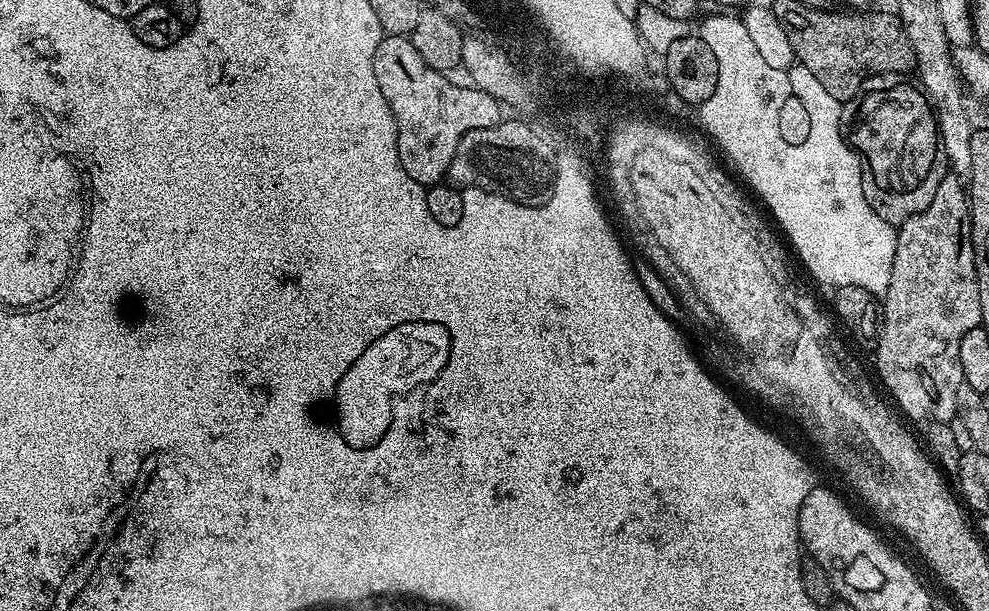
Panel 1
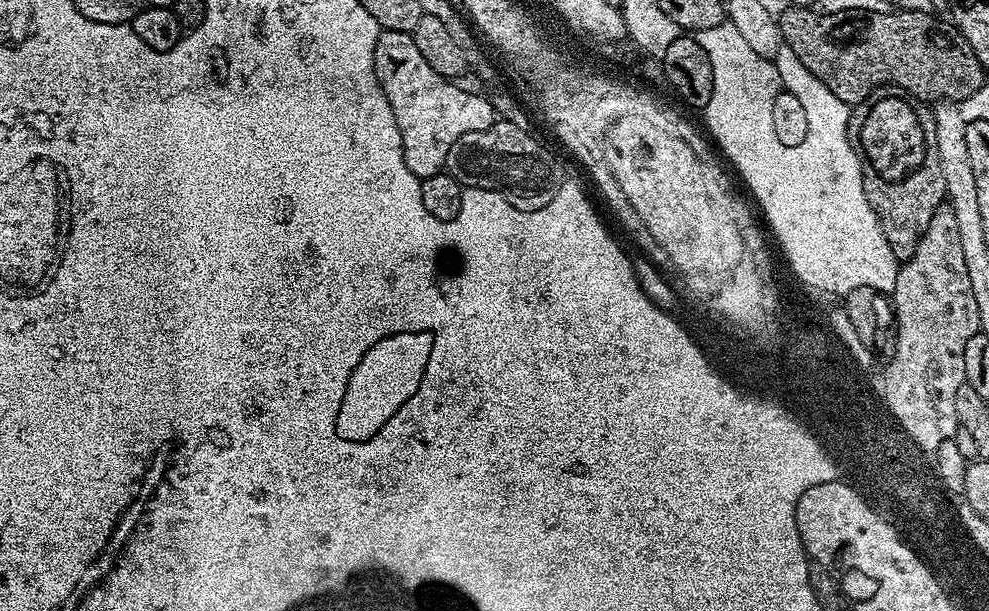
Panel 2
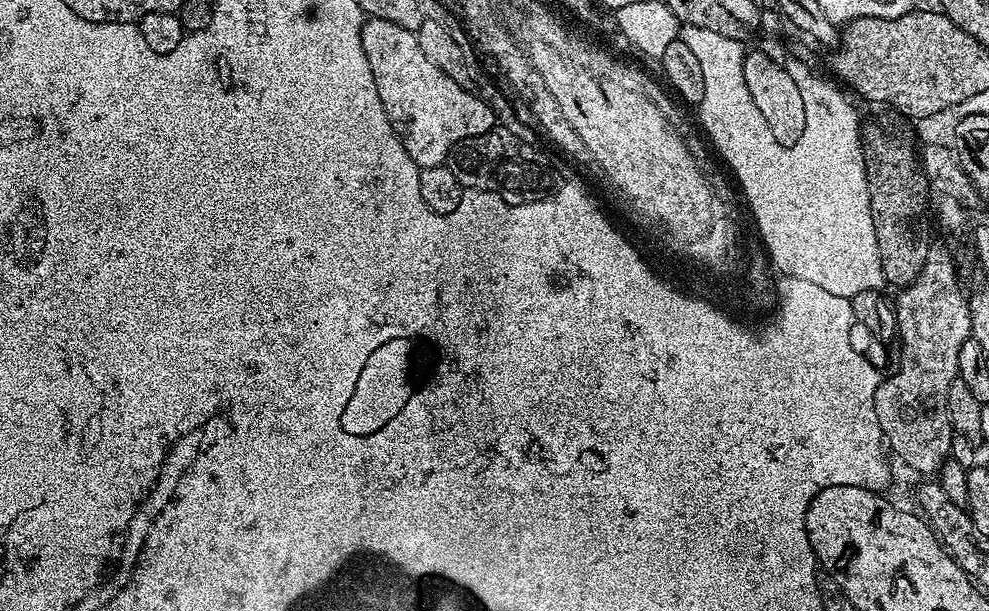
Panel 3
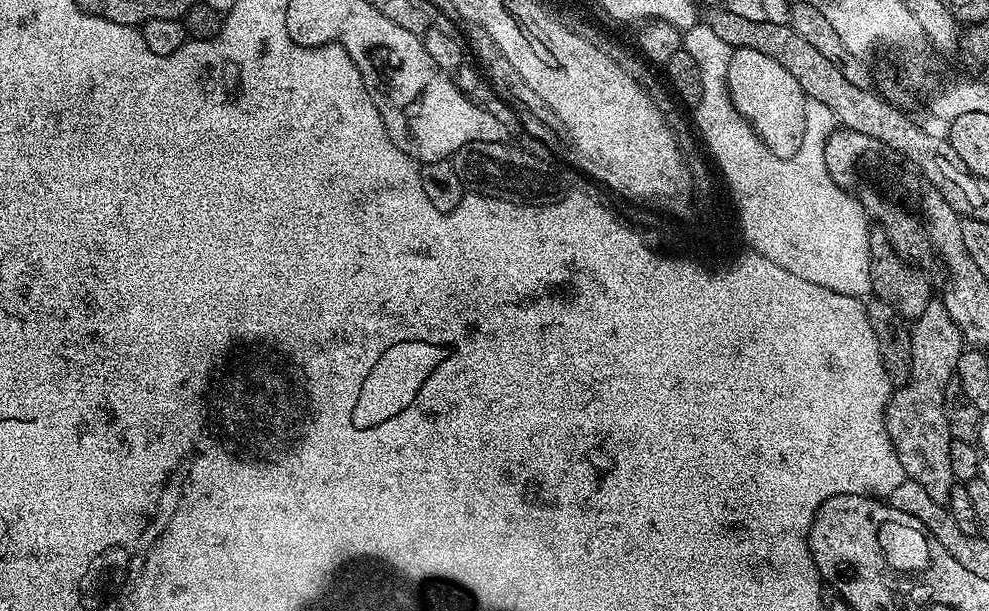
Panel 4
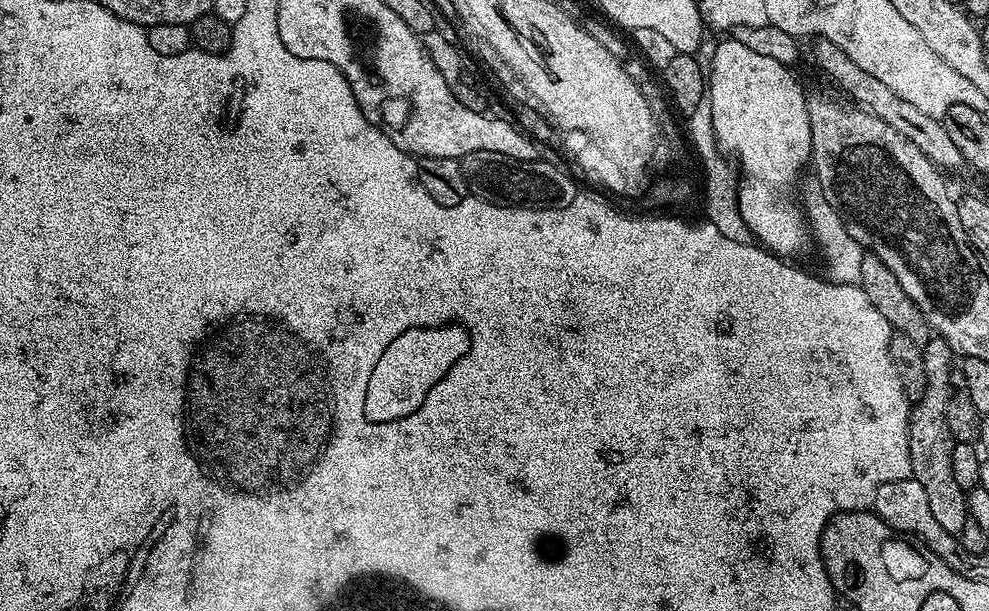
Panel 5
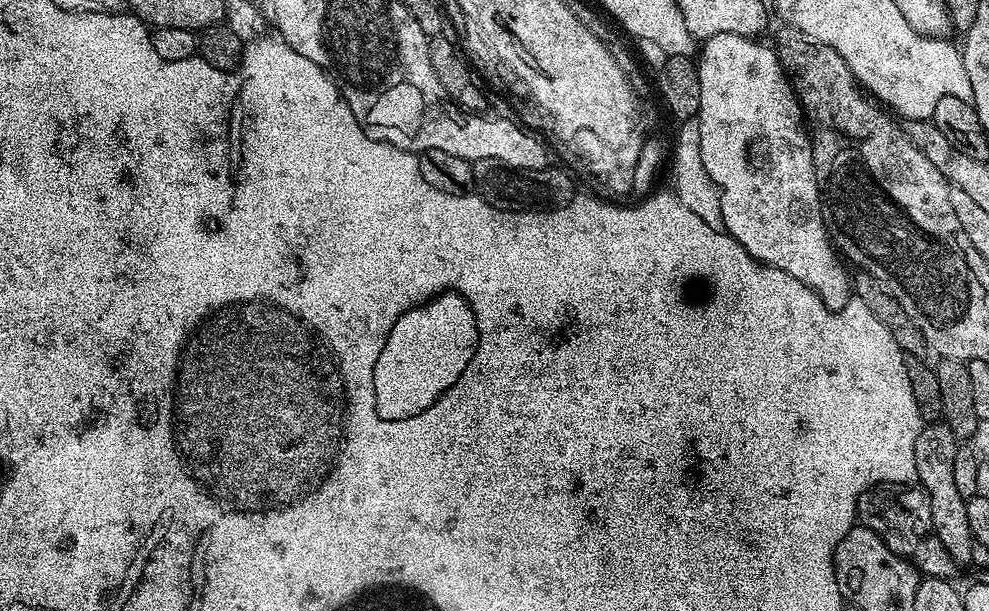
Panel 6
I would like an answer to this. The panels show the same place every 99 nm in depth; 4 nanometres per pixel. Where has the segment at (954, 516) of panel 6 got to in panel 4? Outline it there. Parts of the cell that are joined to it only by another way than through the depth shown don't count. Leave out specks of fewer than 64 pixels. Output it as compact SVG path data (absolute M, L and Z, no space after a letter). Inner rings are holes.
M929 302L919 318L911 321L912 376L892 393L884 414L890 442L902 462L907 479L918 482L934 502L947 505L952 496L950 446L953 439L946 422L946 386L956 374L958 358L966 350L964 335L958 330L954 318L939 302Z

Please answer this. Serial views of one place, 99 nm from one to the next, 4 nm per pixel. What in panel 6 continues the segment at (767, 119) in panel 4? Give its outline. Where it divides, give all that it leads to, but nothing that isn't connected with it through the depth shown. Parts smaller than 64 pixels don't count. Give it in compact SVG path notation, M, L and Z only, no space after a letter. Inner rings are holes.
M720 33L705 39L698 52L698 67L700 70L700 114L696 120L698 126L698 142L702 166L706 168L706 174L714 182L714 186L720 195L720 209L722 210L723 231L735 238L735 240L750 253L758 262L766 266L774 266L778 270L786 270L798 282L810 286L815 292L820 293L820 300L830 309L838 309L846 306L854 292L854 284L850 279L849 269L842 259L837 247L832 242L826 223L826 212L822 207L816 171L814 170L814 158L812 157L812 141L809 129L806 127L804 110L800 106L800 100L796 97L796 91L792 88L792 81L786 75L786 70L776 57L775 47L759 44L760 40L751 36L739 36L738 34Z

